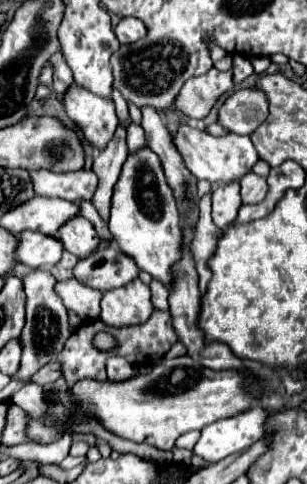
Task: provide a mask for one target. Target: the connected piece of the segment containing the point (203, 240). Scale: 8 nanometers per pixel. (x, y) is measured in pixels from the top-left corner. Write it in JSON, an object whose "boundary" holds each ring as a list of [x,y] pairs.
{"boundary":[[[207,194],[201,200],[201,224],[197,224],[197,232],[193,232],[191,246],[189,246],[191,252],[193,252],[195,264],[197,264],[201,292],[205,292],[207,282],[211,278],[211,272],[207,268],[207,260],[209,260],[209,256],[213,256],[215,246],[217,246],[217,240],[221,238],[221,232],[223,232],[211,220],[211,198],[209,196],[211,194]]]}

